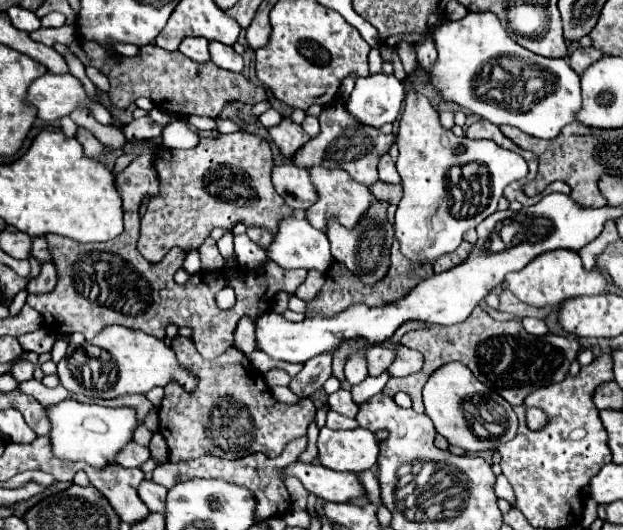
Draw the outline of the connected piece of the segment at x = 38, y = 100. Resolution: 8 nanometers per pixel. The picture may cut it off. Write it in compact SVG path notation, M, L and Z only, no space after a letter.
M47 72L29 86L29 102L37 108L41 120L53 122L69 116L75 108L91 110L93 118L101 124L113 124L105 106L95 102L83 88L83 82L73 74Z

